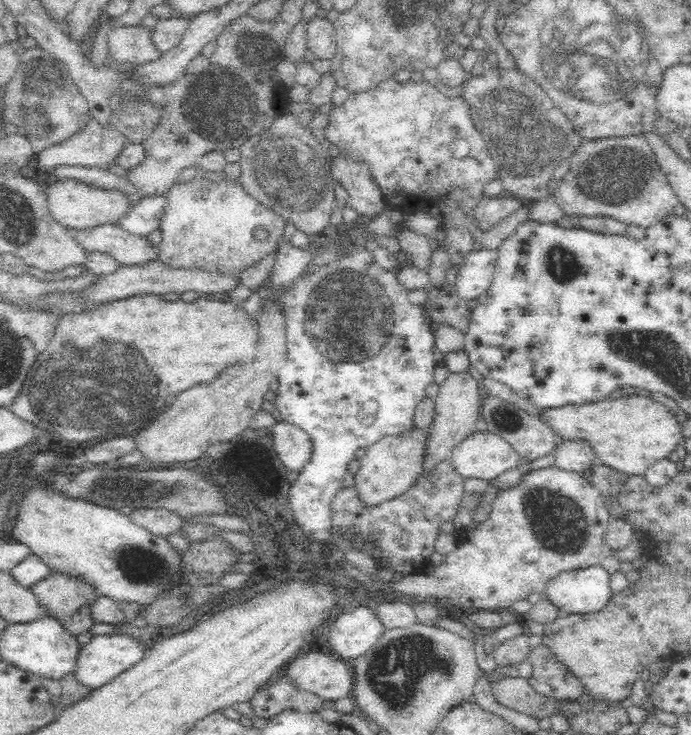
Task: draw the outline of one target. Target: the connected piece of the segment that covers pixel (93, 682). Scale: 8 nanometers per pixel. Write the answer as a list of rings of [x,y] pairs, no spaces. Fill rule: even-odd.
[[[119,632],[111,635],[92,635],[90,642],[79,646],[72,674],[80,684],[88,686],[92,690],[97,689],[142,660],[144,651],[144,643],[130,635]]]

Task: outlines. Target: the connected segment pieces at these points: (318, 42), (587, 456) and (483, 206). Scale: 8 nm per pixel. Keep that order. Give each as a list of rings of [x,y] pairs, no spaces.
[[[312,18],[307,26],[307,46],[316,60],[328,59],[336,56],[337,35],[334,24],[326,18]]]
[[[581,438],[563,441],[554,451],[554,456],[555,467],[580,474],[592,464],[601,463],[592,445]]]
[[[502,193],[498,196],[484,196],[475,208],[475,218],[477,225],[483,230],[490,230],[501,220],[514,214],[520,207],[525,205],[525,201],[517,196]]]

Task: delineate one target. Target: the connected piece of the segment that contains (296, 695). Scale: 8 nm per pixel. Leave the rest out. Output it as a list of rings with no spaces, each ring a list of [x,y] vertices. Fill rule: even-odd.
[[[284,671],[270,678],[250,696],[250,706],[254,718],[272,718],[285,710],[296,713],[318,713],[322,710],[324,699],[309,690],[300,688]]]

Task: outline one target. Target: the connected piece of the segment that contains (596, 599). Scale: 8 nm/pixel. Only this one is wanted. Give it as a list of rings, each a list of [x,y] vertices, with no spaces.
[[[601,565],[564,570],[546,582],[542,598],[552,602],[560,614],[601,612],[612,596],[608,578],[608,571]]]

